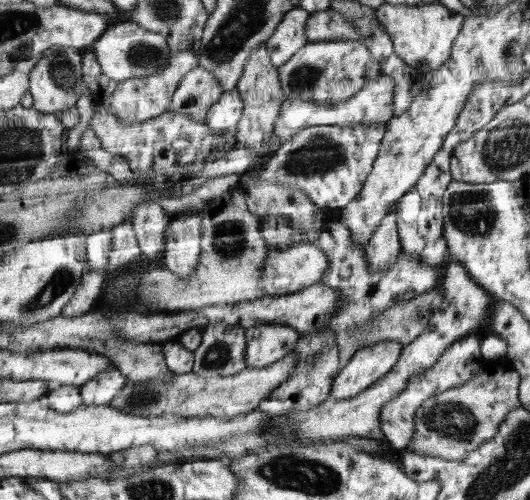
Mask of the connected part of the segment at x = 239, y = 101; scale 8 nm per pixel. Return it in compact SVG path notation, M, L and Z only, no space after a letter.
M237 88L222 91L221 96L207 111L204 123L211 128L211 131L218 138L220 134L234 134L245 106L246 103L244 103L244 99Z

